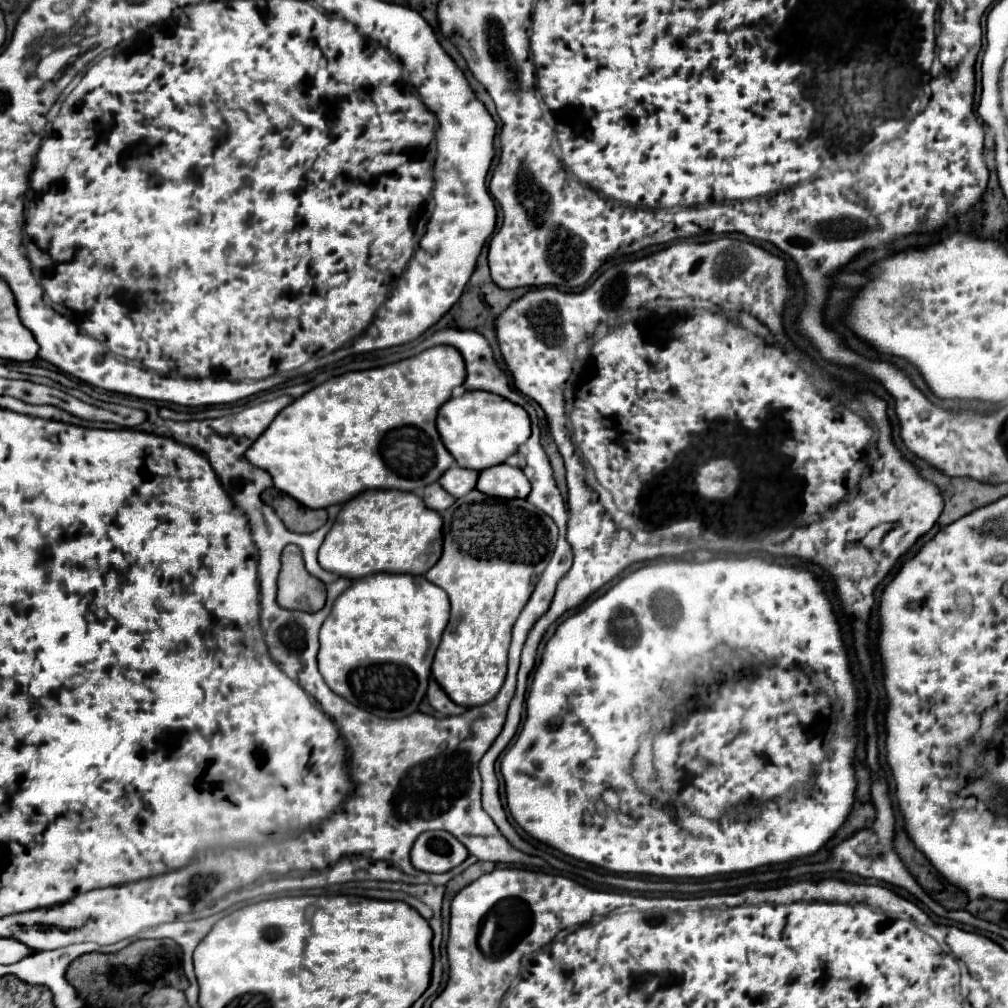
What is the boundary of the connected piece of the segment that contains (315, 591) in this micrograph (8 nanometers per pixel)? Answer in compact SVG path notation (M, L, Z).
M288 544L282 552L282 570L278 576L278 604L290 610L316 612L324 606L326 584L304 568L302 552Z

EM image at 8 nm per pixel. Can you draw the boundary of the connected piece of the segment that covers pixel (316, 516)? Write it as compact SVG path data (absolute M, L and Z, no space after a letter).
M268 488L266 492L262 492L262 500L270 504L282 518L286 528L294 532L312 532L318 526L322 526L328 518L326 510L310 510L276 488Z

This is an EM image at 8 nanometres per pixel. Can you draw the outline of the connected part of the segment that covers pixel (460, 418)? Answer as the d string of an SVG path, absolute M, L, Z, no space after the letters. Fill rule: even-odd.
M464 392L458 398L450 398L440 406L436 424L444 446L454 456L458 466L478 472L502 464L530 436L528 412L492 392Z

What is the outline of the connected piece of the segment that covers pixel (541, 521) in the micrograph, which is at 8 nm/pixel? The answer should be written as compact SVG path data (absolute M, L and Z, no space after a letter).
M478 490L458 498L452 508L444 514L444 554L434 568L426 572L426 578L440 586L452 604L450 622L442 634L442 642L436 650L432 676L444 688L452 702L472 708L490 702L502 688L506 678L506 656L510 646L512 626L526 606L536 586L536 576L552 558L558 528L550 516L536 510L528 500L522 498L492 498Z

